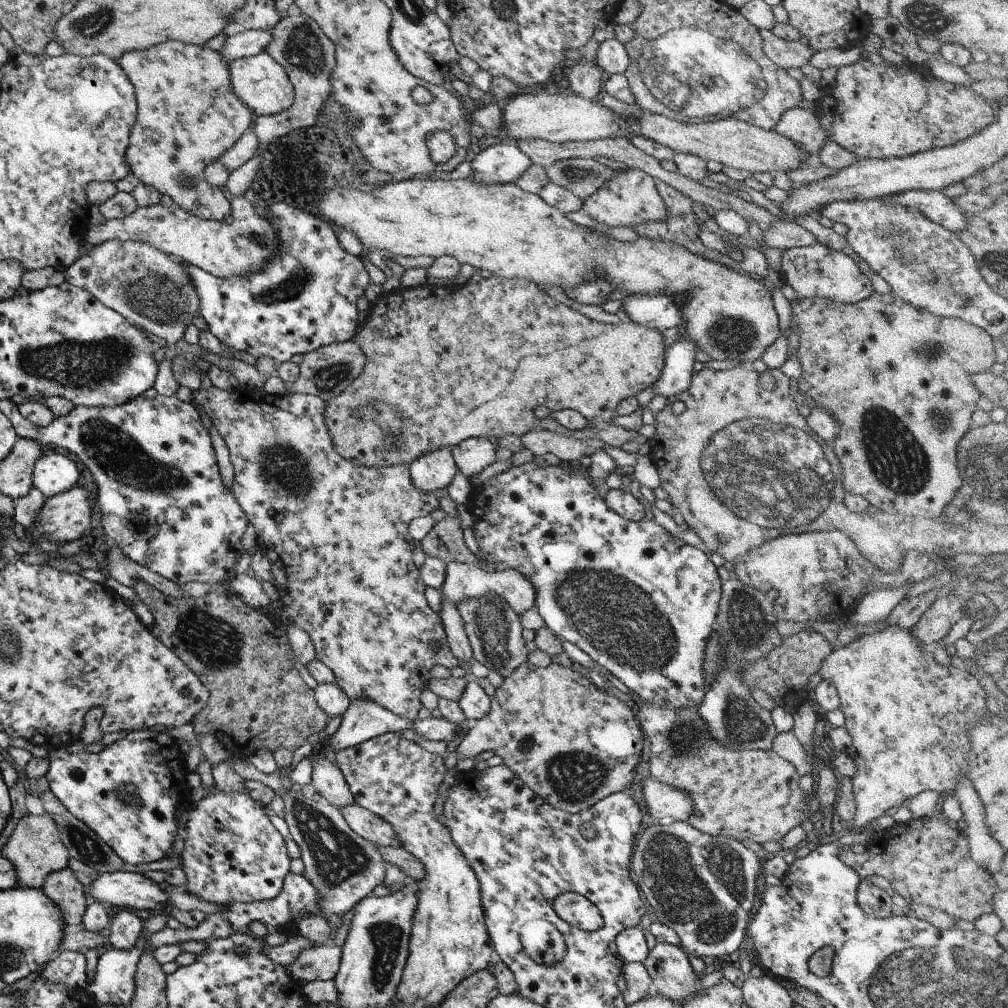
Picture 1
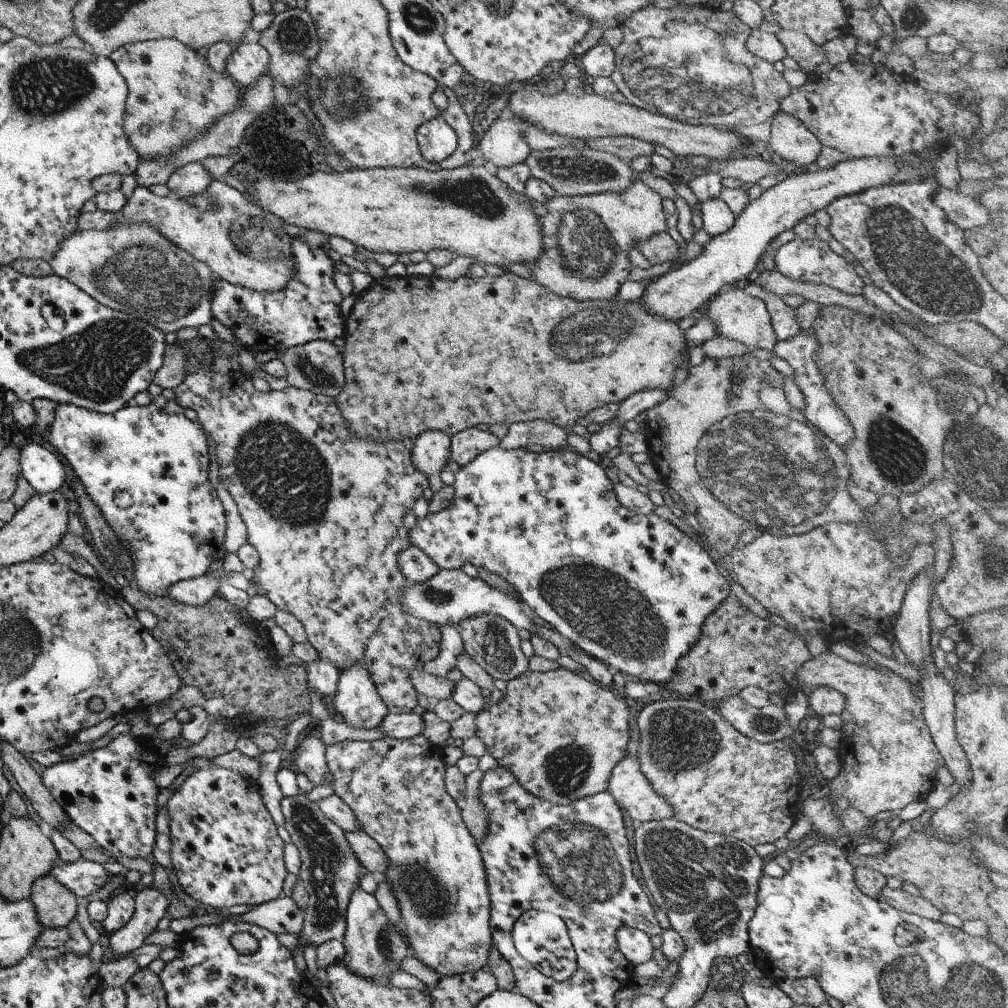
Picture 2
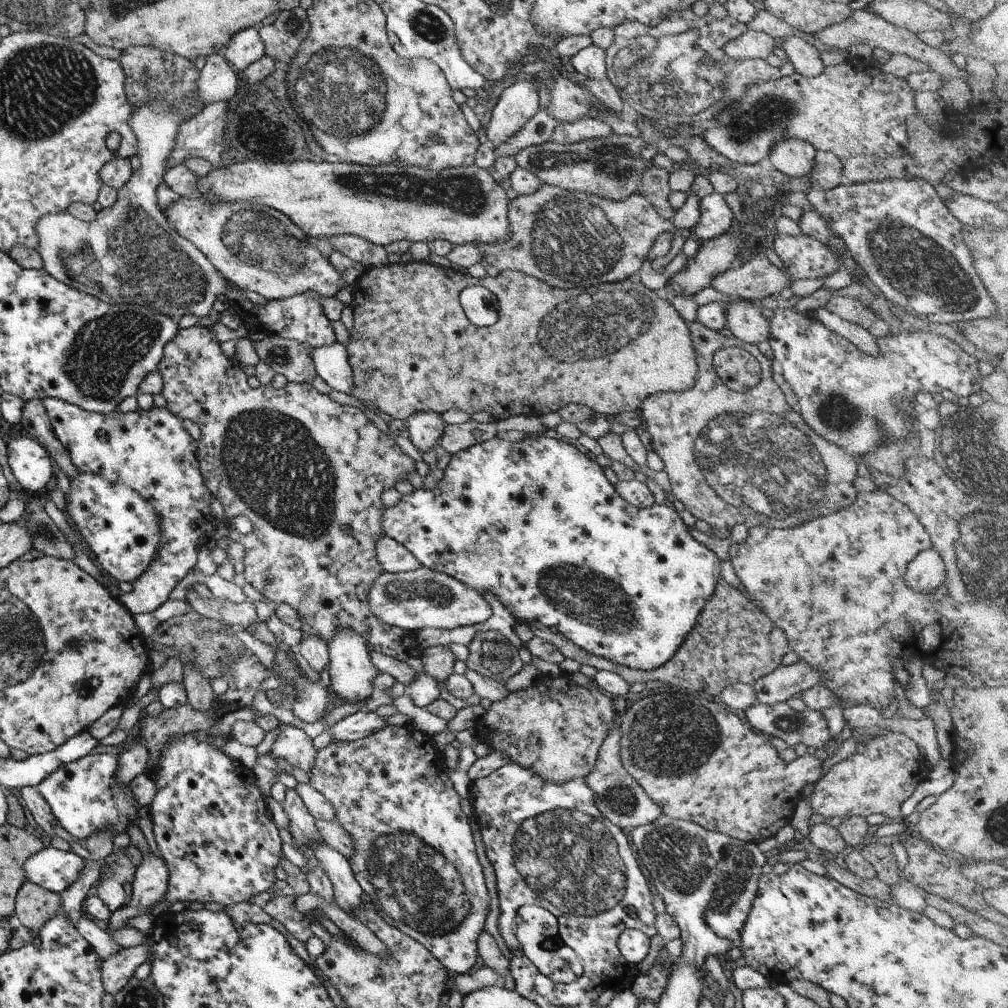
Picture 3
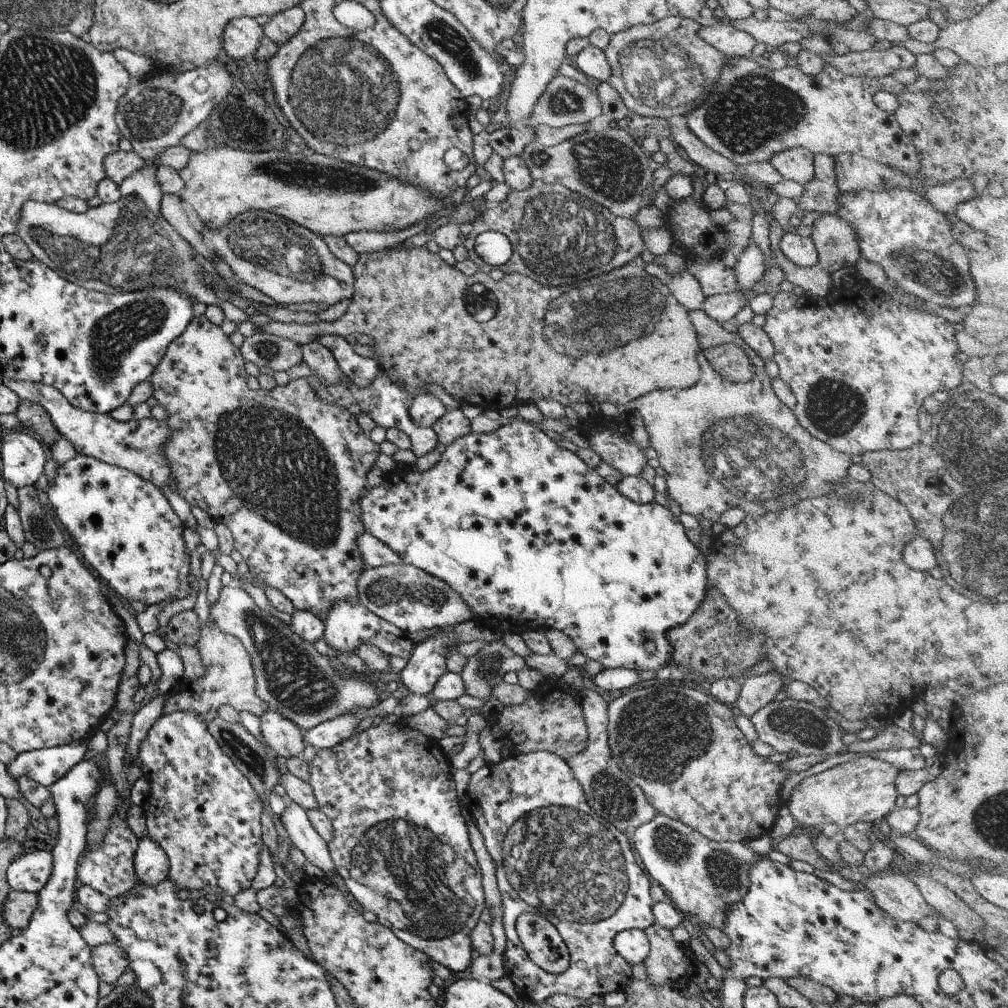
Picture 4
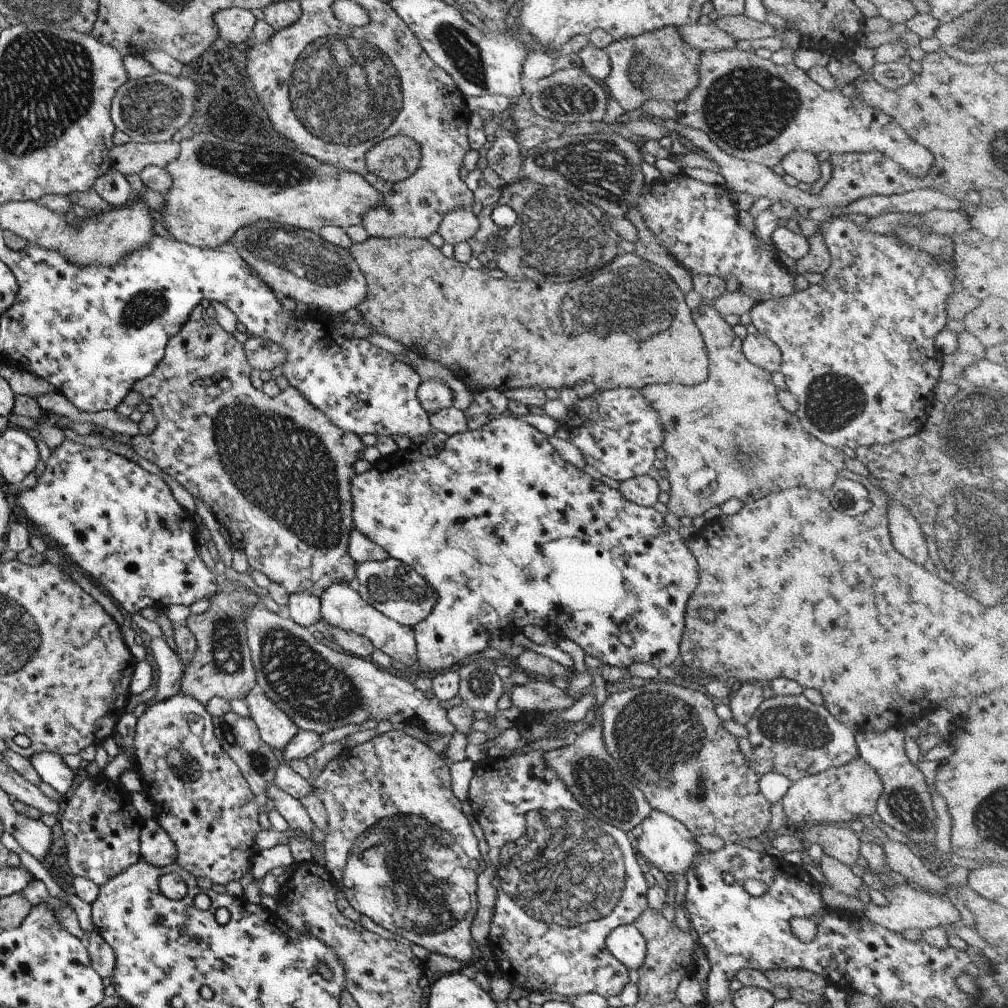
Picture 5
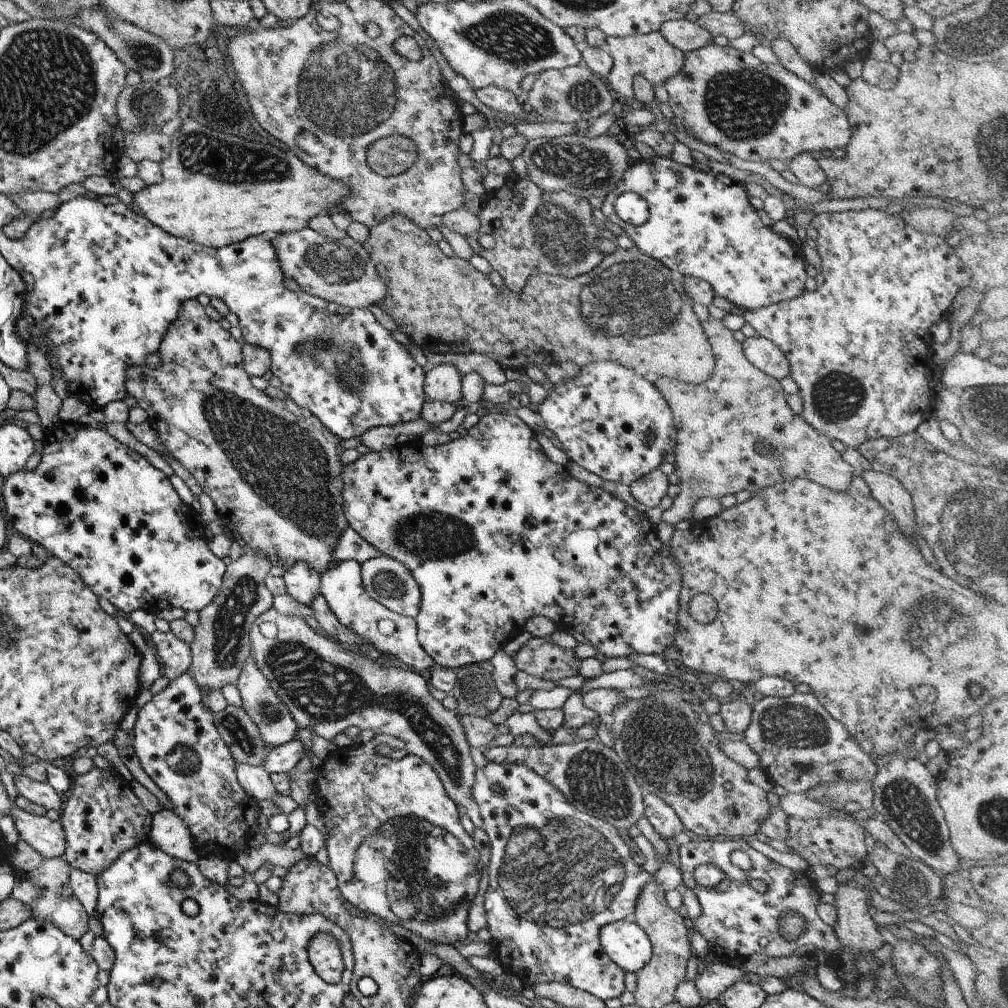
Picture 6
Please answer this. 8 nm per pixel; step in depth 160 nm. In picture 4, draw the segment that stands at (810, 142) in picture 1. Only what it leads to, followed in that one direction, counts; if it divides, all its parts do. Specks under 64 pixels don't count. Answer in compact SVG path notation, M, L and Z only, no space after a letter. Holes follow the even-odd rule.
M793 147L775 153L769 160L782 178L805 184L812 180L814 168L812 154L803 147Z

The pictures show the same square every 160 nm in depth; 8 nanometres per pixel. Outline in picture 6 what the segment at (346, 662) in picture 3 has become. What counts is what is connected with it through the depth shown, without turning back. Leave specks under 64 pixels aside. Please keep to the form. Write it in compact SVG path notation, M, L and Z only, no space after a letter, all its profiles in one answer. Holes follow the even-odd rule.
M338 561L334 567L319 574L319 578L319 594L325 599L327 608L344 627L358 634L367 646L399 658L405 666L411 666L422 675L434 667L434 662L417 642L415 619L394 613L369 598L360 579L360 564L357 561Z

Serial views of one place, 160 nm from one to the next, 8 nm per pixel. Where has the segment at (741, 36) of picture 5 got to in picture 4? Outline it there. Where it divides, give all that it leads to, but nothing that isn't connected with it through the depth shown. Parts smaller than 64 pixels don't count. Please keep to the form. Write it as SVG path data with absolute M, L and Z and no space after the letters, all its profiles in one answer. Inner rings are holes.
M752 15L746 19L731 21L731 26L746 32L757 42L771 46L781 46L785 42L800 42L809 36L809 28L801 20L791 18L790 21L775 22L766 18L763 21L755 19Z

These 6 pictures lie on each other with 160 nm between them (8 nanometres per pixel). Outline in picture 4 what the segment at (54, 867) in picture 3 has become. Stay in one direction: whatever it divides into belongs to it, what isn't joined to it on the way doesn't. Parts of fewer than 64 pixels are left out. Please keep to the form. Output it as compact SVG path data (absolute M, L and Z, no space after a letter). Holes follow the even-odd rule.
M35 850L15 857L6 870L11 891L36 894L45 886L52 869L52 854L47 850Z

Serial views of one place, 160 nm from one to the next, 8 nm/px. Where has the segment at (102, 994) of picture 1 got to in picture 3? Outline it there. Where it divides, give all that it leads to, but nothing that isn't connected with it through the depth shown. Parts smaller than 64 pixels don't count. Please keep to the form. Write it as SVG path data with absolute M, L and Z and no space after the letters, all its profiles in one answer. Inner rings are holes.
M153 853L142 855L142 862L135 867L130 901L124 907L111 912L107 926L111 931L128 927L127 922L135 916L149 913L165 900L168 870L165 863Z

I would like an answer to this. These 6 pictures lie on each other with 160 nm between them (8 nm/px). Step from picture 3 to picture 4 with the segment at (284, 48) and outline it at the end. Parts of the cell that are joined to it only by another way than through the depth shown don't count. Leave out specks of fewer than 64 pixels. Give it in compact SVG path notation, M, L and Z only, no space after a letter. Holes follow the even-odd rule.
M299 5L272 15L271 20L262 26L262 33L277 46L288 41L304 21L304 12Z

